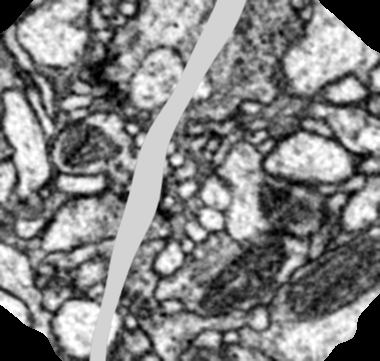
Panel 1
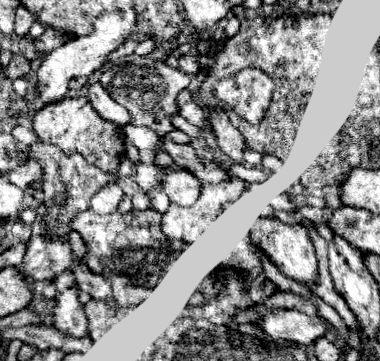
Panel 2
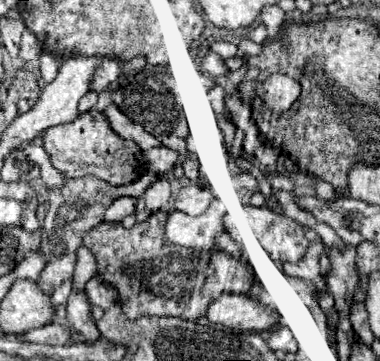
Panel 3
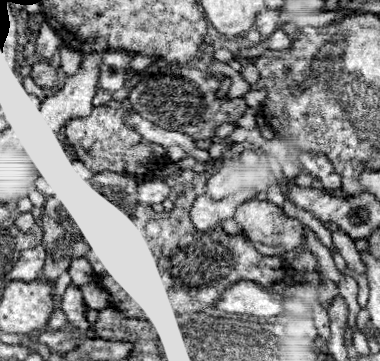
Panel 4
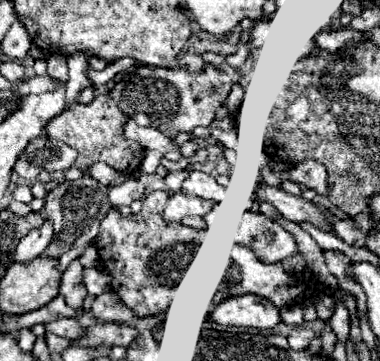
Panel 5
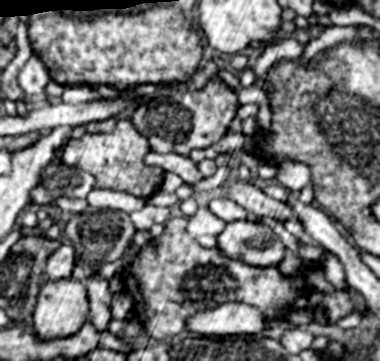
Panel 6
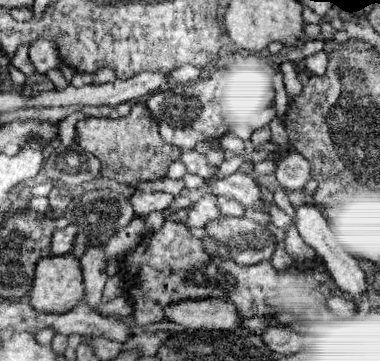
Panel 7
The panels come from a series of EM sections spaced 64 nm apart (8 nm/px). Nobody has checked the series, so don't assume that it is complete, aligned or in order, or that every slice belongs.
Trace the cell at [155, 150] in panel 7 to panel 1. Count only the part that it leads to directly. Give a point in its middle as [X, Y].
[79, 220]

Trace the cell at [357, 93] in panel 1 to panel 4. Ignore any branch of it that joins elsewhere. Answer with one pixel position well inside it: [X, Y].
[359, 216]

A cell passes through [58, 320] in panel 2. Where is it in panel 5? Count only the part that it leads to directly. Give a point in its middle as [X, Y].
[72, 287]

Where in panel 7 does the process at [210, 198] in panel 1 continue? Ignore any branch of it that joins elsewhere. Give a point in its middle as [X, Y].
[227, 207]

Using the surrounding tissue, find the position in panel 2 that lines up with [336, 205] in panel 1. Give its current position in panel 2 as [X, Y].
[283, 302]

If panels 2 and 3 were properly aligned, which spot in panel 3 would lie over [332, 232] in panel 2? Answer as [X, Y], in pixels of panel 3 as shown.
[332, 227]

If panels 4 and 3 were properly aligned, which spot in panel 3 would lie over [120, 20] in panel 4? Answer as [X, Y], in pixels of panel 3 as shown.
[95, 33]

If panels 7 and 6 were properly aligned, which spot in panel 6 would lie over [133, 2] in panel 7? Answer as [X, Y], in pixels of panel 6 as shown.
[114, 17]

